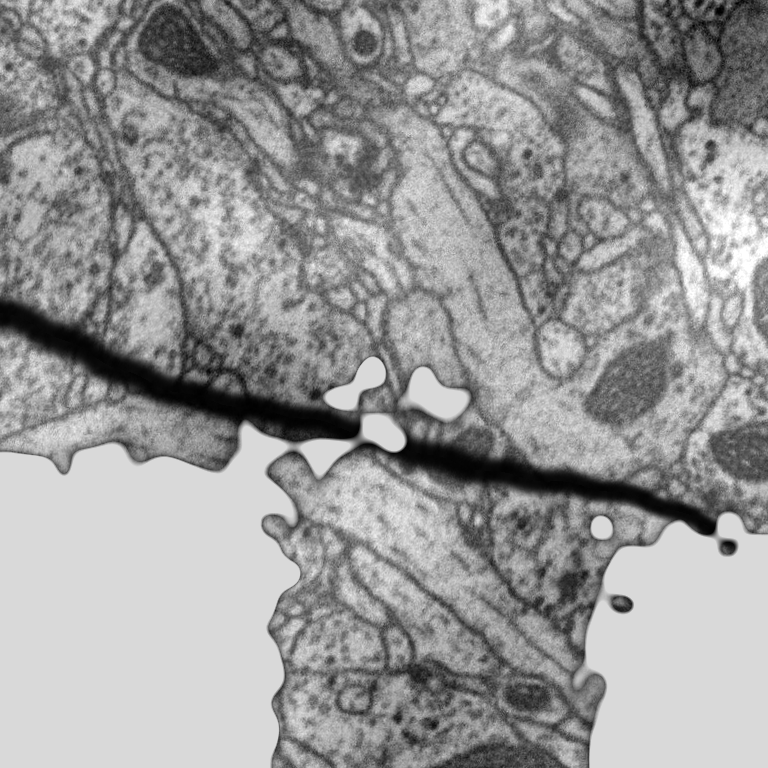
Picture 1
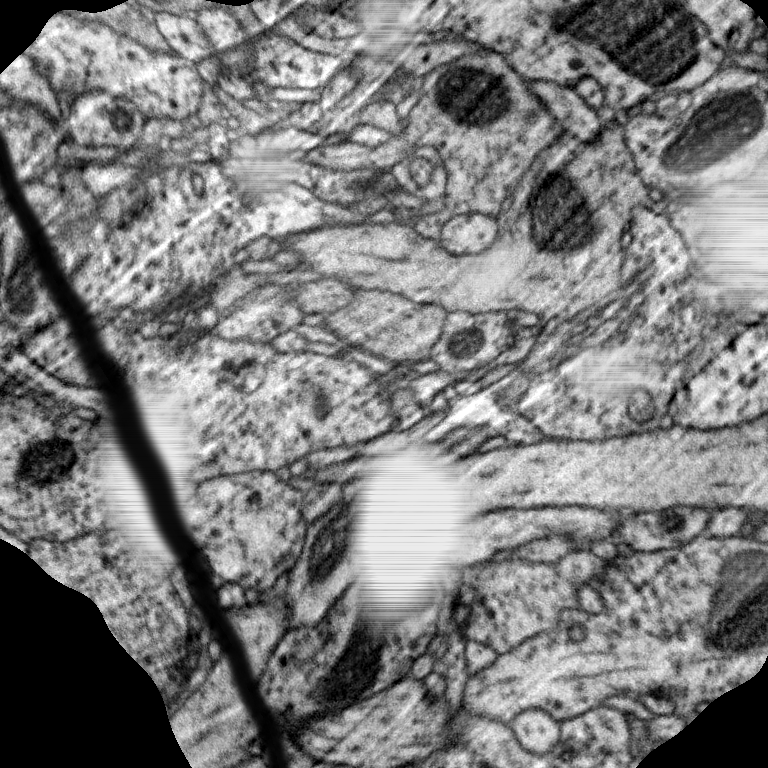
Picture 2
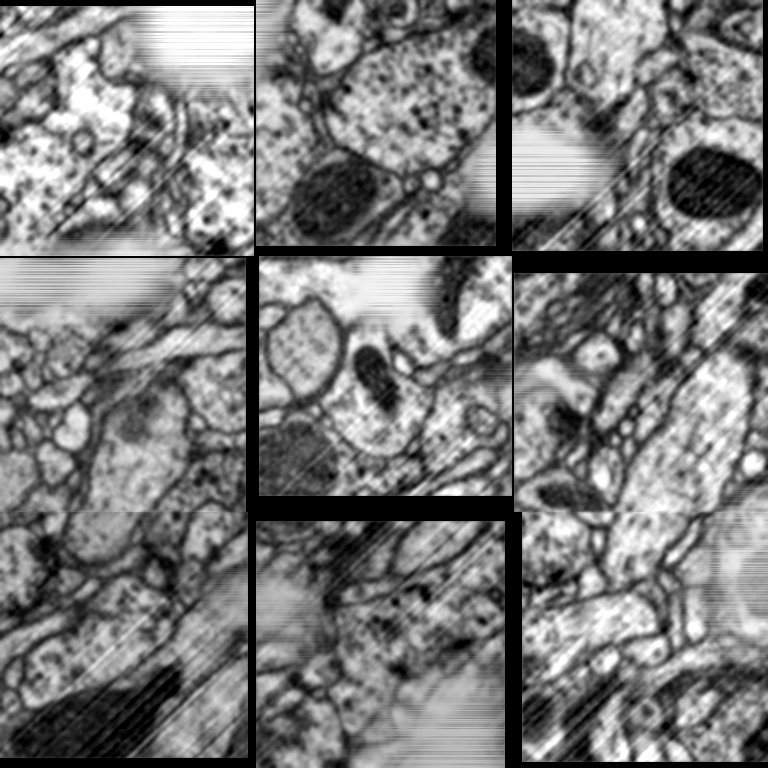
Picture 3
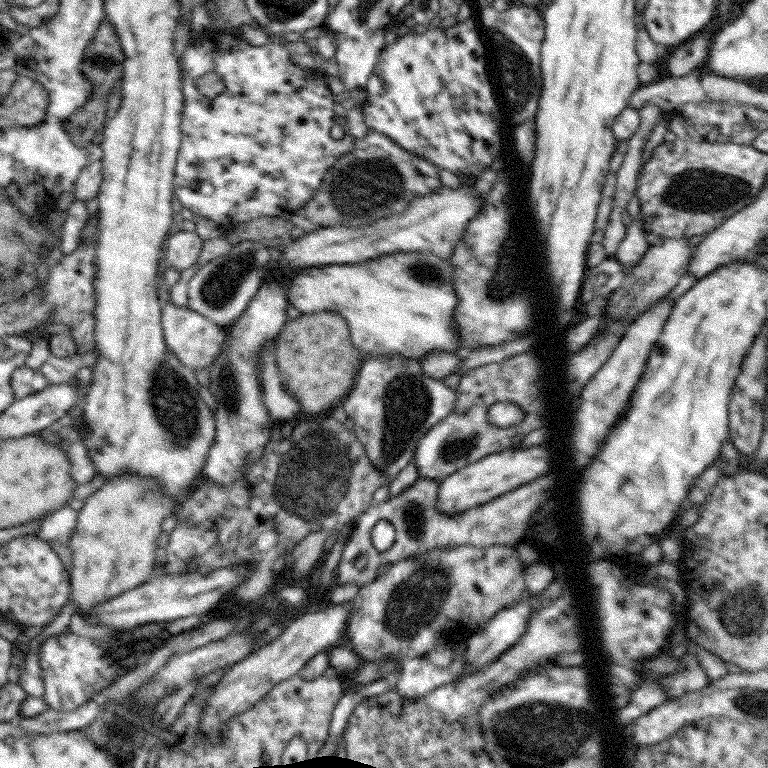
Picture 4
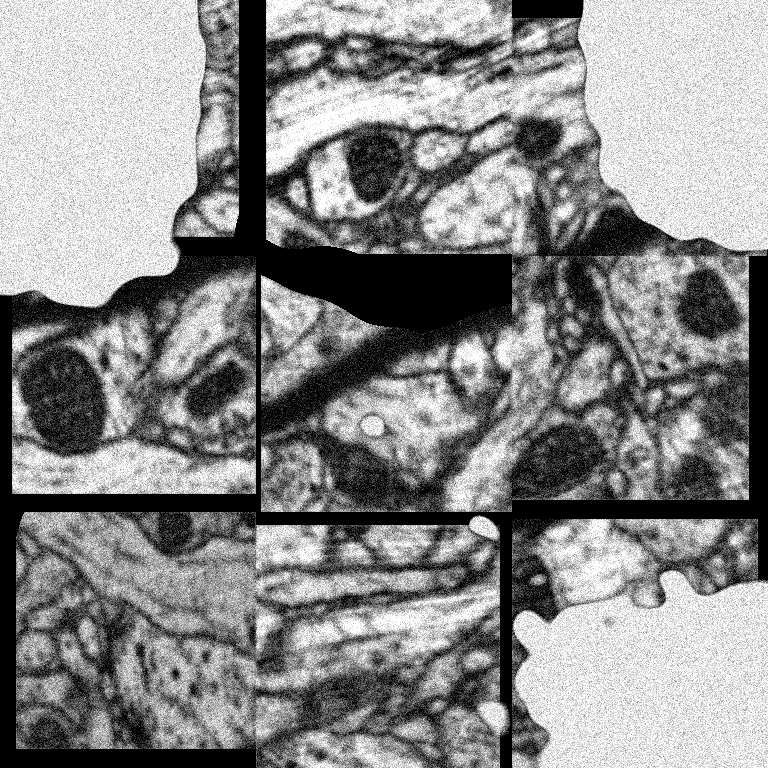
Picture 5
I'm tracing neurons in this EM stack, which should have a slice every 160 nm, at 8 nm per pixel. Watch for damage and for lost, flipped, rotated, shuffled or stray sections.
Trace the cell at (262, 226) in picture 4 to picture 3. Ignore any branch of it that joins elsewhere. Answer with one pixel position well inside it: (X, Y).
(339, 196)

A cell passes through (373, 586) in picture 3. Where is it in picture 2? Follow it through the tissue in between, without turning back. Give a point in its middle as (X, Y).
(375, 634)

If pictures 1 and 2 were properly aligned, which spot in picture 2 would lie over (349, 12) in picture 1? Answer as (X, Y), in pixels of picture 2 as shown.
(100, 98)

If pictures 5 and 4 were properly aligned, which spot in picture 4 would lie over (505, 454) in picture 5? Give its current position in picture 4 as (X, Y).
(103, 707)

